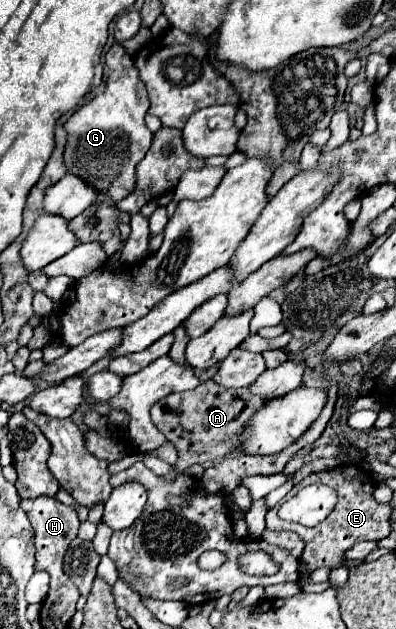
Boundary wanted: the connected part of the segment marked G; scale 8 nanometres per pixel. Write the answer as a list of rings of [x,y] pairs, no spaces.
[[[114,44],[106,54],[106,66],[106,90],[80,106],[64,124],[64,130],[68,132],[64,164],[70,174],[114,198],[114,202],[120,202],[130,190],[134,190],[134,170],[152,144],[152,132],[144,124],[148,94],[132,58],[122,46]]]

